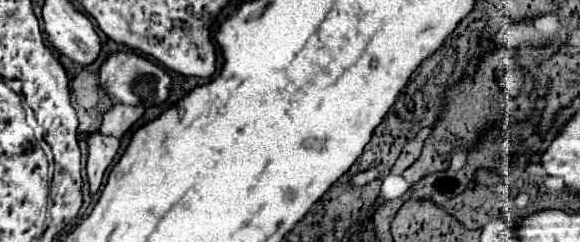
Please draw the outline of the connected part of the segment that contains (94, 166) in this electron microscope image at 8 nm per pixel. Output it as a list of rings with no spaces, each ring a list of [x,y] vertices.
[[[92,132],[86,136],[86,144],[88,144],[86,174],[88,174],[88,182],[90,182],[90,192],[94,194],[102,184],[106,168],[110,166],[112,158],[118,152],[120,140],[112,138],[112,136],[102,136],[100,132]]]

